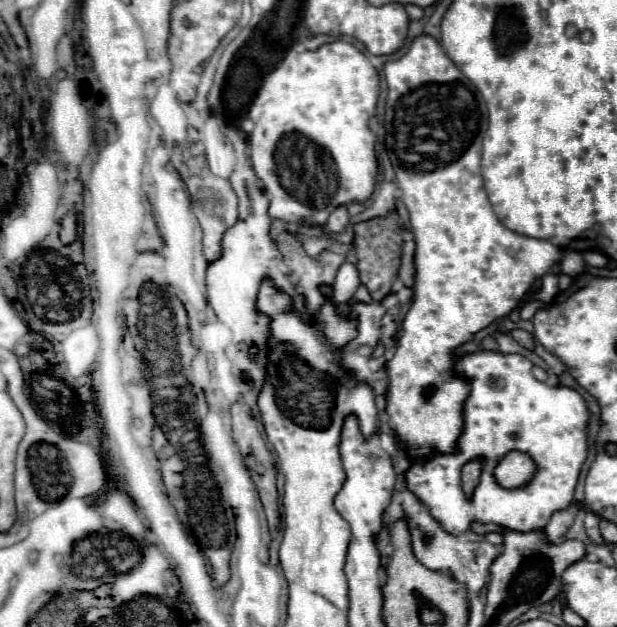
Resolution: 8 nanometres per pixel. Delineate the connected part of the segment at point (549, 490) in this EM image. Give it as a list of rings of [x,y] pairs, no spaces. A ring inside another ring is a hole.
[[[481,350],[481,352],[475,352],[475,354],[459,356],[455,368],[461,374],[465,374],[465,360],[475,360],[473,362],[475,368],[473,368],[473,376],[469,374],[471,392],[469,392],[469,398],[465,400],[465,430],[463,430],[463,436],[459,440],[459,452],[457,454],[433,456],[425,464],[411,464],[411,468],[407,472],[407,488],[431,510],[433,518],[437,518],[443,524],[443,528],[453,536],[459,536],[465,530],[469,530],[473,520],[479,520],[483,524],[495,522],[503,528],[513,528],[513,530],[519,530],[519,532],[529,532],[529,528],[543,528],[549,522],[549,518],[555,510],[567,508],[573,502],[577,476],[579,476],[581,464],[587,458],[587,432],[585,432],[587,420],[589,420],[587,404],[571,388],[549,386],[545,382],[535,380],[533,374],[531,374],[533,364],[521,354],[499,354],[499,352]],[[493,376],[501,376],[505,380],[503,390],[497,390],[497,388],[491,386],[489,380]],[[509,450],[527,452],[527,454],[531,454],[531,458],[537,464],[537,474],[521,490],[503,490],[491,474],[495,464]],[[473,458],[481,458],[483,470],[481,470],[481,482],[475,488],[473,498],[467,500],[463,490],[461,490],[461,468],[467,462],[471,462]]]

